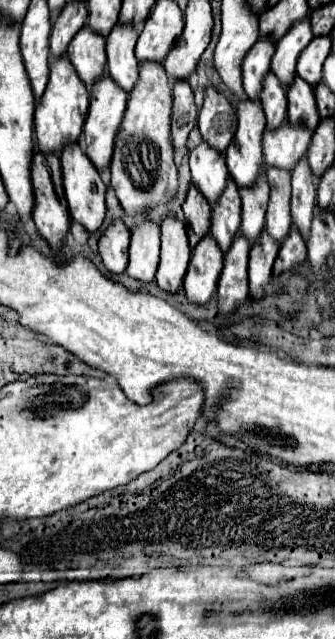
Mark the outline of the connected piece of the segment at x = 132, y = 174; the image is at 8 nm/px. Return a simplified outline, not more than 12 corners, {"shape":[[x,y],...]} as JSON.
{"shape":[[141,62],[111,186],[129,216],[177,192],[171,86]]}

